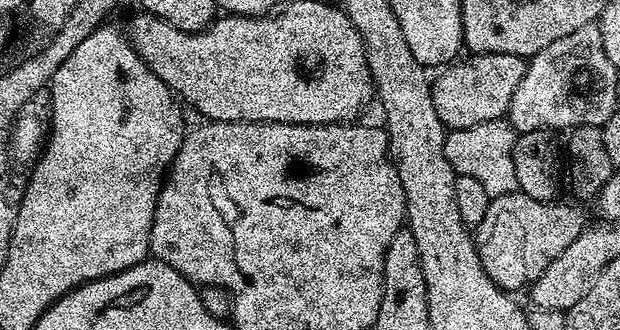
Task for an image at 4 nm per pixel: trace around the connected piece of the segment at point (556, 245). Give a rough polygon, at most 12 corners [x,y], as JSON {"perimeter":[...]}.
{"perimeter":[[517,190],[474,237],[495,284],[523,291],[585,231],[583,207]]}

